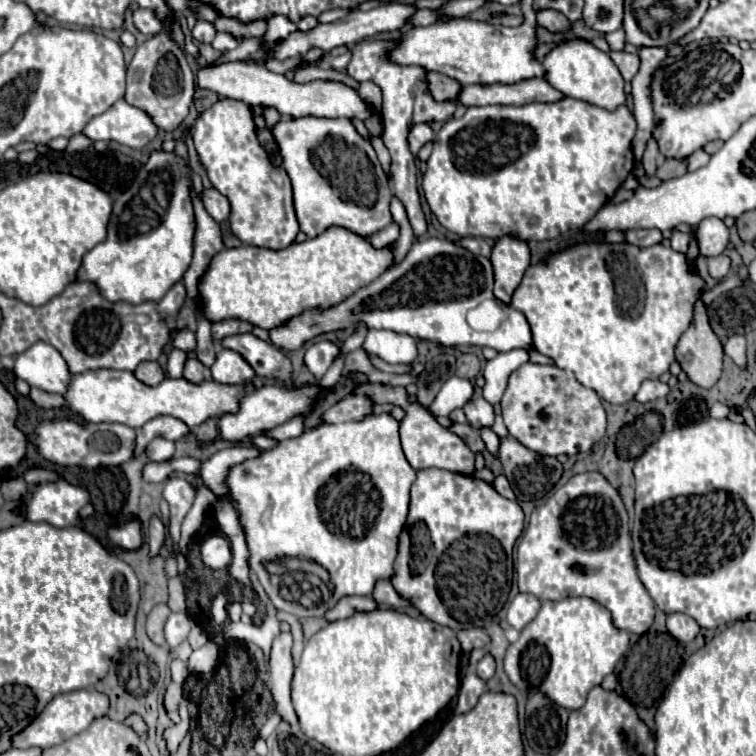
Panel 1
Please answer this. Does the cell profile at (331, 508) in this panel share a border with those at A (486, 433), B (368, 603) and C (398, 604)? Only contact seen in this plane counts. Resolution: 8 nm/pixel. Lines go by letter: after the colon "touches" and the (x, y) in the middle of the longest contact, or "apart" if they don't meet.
A: apart
B: touches (346, 596)
C: touches (376, 582)

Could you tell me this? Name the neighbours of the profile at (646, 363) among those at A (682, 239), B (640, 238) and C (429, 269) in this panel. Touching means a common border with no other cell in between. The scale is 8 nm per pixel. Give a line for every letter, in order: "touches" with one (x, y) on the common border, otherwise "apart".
A: touches (677, 250)
B: touches (646, 246)
C: touches (528, 324)

